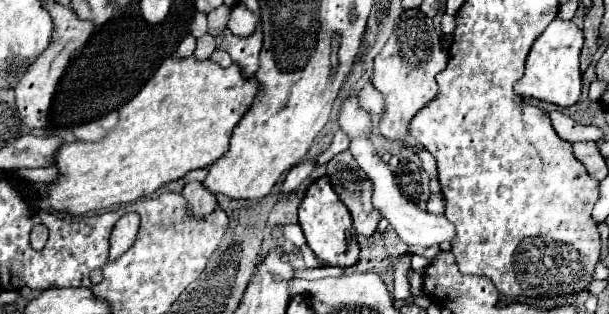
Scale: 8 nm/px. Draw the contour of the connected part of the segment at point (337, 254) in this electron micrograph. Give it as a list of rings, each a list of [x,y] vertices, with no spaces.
[[[321,178],[309,186],[309,190],[299,206],[299,224],[303,228],[307,246],[313,250],[313,254],[321,262],[321,266],[351,268],[357,264],[359,242],[357,242],[357,234],[353,232],[351,216],[349,216],[345,204],[339,200],[339,196],[333,192],[327,178]]]

